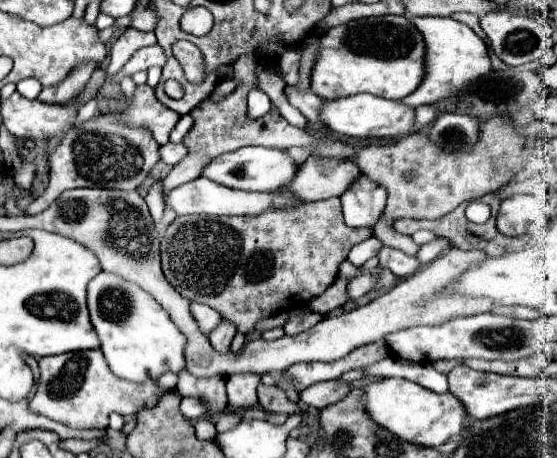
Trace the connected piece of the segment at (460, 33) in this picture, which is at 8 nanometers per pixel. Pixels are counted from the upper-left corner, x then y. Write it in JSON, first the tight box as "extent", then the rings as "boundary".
{"extent":[399,16,491,108],"boundary":[[[423,16],[423,32],[425,40],[425,76],[415,92],[399,100],[405,106],[417,108],[423,104],[439,102],[447,96],[453,96],[455,92],[461,92],[469,82],[477,80],[479,76],[485,76],[491,72],[489,54],[485,48],[485,42],[463,22],[457,22],[453,18],[435,18],[435,16]]]}

